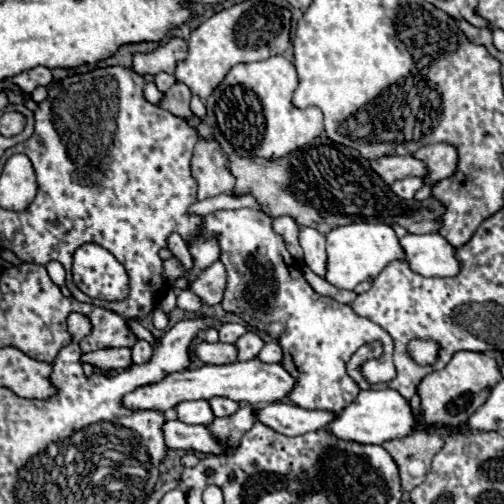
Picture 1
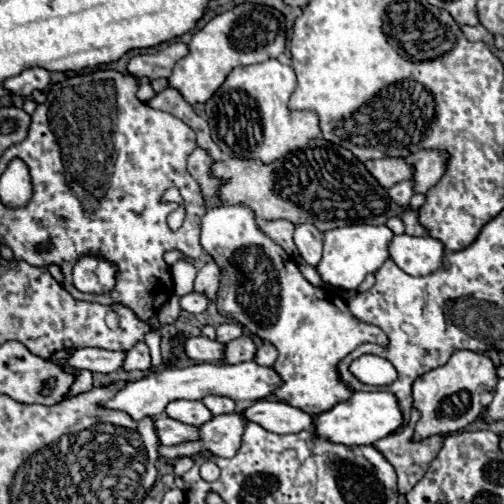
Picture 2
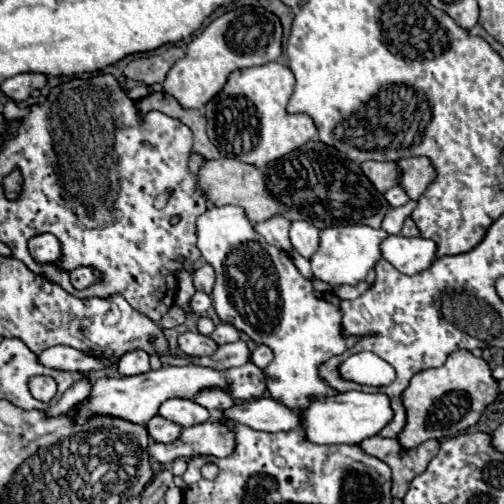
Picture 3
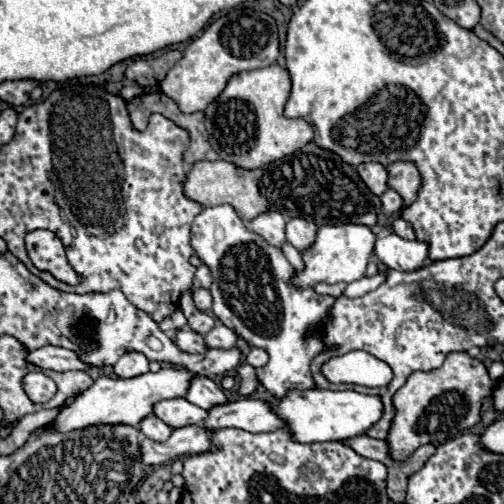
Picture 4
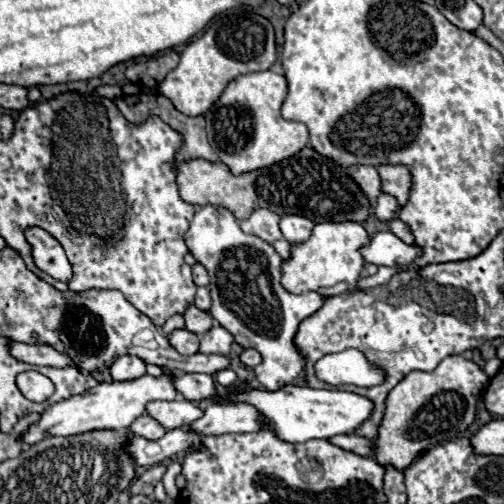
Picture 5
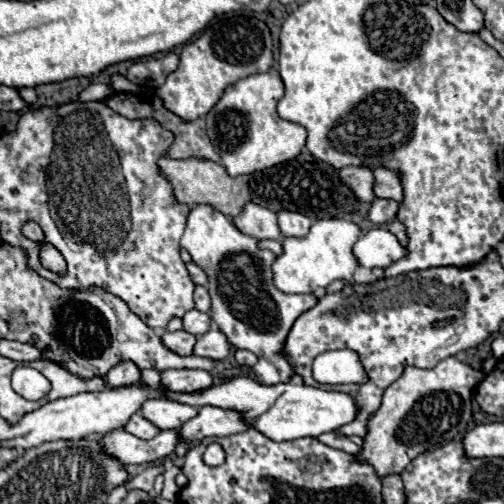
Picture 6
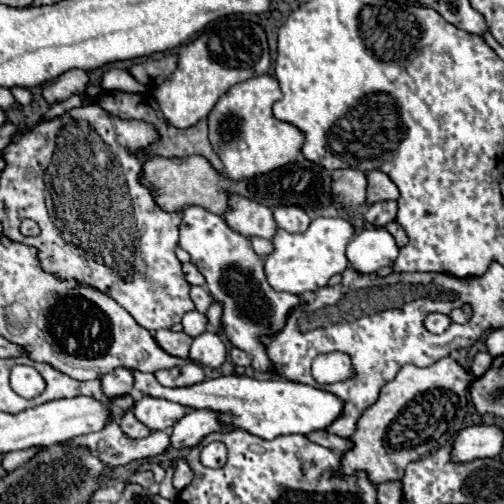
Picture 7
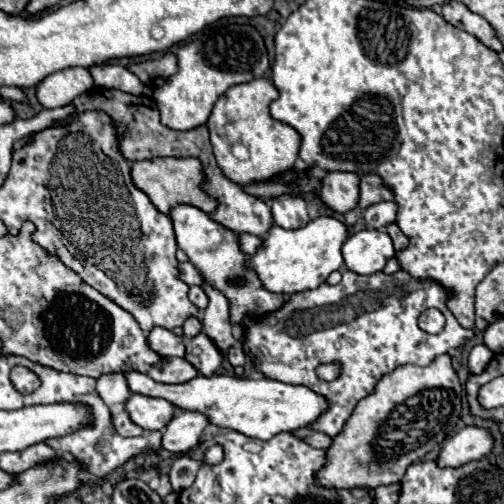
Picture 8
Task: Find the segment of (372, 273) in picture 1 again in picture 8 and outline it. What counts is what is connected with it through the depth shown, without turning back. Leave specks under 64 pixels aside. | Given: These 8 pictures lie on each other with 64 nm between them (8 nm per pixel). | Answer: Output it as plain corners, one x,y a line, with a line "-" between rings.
320,216
296,230
284,230
274,224
268,230
268,236
262,238
256,254
244,262
244,268
256,272
262,286
274,294
296,294
314,290
326,282
330,272
338,270
344,264
340,248
346,236
348,228
332,216

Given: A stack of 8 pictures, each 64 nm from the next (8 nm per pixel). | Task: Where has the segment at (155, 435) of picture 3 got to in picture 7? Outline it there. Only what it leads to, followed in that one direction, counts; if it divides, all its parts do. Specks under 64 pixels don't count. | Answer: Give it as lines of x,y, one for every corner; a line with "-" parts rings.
132,412
122,414
122,418
120,418
120,428
122,428
122,432
128,434
130,438
144,438
144,436
150,434
150,430
148,430
144,424
140,424
140,422
132,416

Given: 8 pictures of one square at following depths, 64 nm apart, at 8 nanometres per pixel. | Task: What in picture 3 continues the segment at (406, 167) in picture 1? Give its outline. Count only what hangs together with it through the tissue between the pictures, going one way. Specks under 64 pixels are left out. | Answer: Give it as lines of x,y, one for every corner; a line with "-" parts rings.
370,160
370,162
364,162
360,168
380,194
384,194
388,188
398,184
398,168
396,168
394,162
374,162
374,160

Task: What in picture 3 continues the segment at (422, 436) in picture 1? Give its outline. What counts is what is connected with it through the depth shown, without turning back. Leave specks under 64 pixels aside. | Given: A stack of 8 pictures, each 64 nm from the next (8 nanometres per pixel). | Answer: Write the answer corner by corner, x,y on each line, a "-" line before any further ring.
372,436
372,438
362,440
360,448
366,454
380,458
382,462
386,462
390,466
390,470
392,470
392,490
390,492
394,498
402,500
408,492
412,478
418,476
420,472
424,472
428,462
440,450
440,444
436,440
426,440
424,444
420,444
420,448
414,448
412,452
404,452
396,438

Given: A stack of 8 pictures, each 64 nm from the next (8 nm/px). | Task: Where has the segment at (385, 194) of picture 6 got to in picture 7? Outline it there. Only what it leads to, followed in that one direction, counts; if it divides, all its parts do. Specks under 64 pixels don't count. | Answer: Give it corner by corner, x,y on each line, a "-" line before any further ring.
372,170
366,174
368,178
368,188
366,188
366,206
372,206
374,202
380,200
398,200
398,188
396,184
392,184
392,180
380,172
380,170

